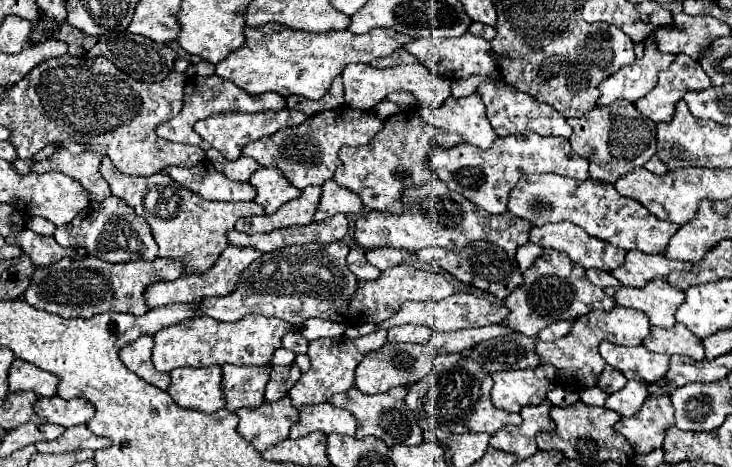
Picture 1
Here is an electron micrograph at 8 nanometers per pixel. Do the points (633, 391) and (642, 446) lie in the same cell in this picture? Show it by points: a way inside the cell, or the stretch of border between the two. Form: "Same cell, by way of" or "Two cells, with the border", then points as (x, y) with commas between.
Two cells, with the border (621, 417), (634, 416), (636, 412), (640, 411), (640, 408), (642, 408), (642, 404), (646, 401), (646, 398), (650, 396)

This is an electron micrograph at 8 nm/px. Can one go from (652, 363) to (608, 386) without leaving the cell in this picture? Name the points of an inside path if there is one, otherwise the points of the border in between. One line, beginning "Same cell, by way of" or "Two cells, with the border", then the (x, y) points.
Two cells, with the border (607, 365), (612, 366), (612, 368), (615, 368), (616, 370), (619, 370), (629, 381)

